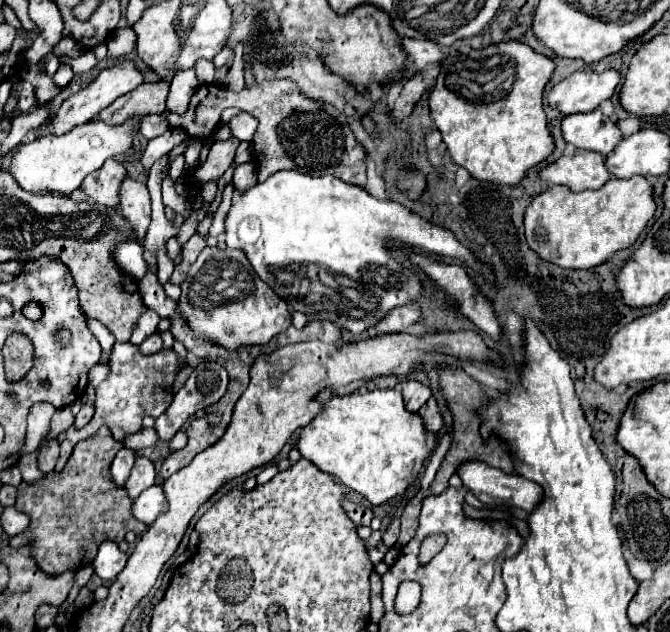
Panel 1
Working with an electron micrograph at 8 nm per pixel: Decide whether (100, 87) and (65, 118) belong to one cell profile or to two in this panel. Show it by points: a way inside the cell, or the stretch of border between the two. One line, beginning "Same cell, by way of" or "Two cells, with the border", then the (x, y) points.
Same cell, by way of (90, 100), (85, 110)

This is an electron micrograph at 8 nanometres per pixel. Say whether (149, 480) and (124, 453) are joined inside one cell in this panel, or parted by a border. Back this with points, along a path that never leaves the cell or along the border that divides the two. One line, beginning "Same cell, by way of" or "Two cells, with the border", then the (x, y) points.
Two cells, with the border (124, 488), (126, 481), (129, 479), (131, 470), (134, 466), (134, 457), (137, 454)

